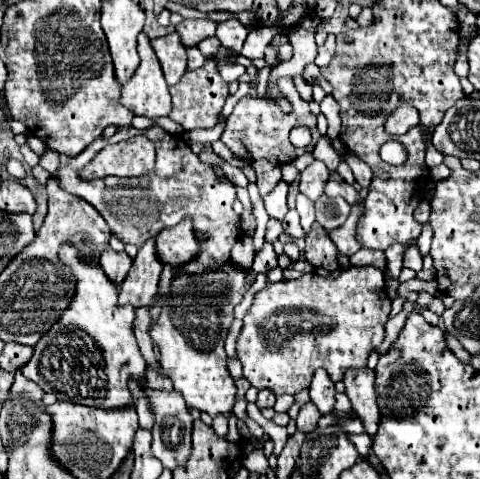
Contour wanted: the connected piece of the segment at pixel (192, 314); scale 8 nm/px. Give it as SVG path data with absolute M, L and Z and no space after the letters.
M226 261L224 269L212 269L212 273L196 273L196 277L188 277L188 273L180 273L180 269L184 269L184 265L178 265L172 269L174 277L170 283L170 293L164 297L162 311L156 323L150 327L150 337L162 353L160 365L164 367L166 375L172 379L174 389L184 395L186 405L190 409L206 411L212 417L216 413L230 415L234 397L236 397L236 385L228 373L224 341L234 321L234 307L244 299L244 293L250 289L250 281L248 281L250 269L240 269L232 261Z

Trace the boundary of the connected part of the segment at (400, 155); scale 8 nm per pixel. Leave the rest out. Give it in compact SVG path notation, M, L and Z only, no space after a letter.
M387 141L382 145L379 154L390 165L401 165L407 157L405 147L397 141Z

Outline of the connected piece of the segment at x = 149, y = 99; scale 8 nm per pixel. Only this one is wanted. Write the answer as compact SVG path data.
M146 33L138 35L140 65L136 73L122 85L120 103L136 115L162 117L170 113L170 93L162 75L158 57L150 45Z

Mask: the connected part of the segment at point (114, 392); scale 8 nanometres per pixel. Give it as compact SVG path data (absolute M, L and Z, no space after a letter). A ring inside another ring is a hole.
M66 243L60 247L60 261L76 279L76 295L50 331L34 345L34 355L22 367L22 373L62 401L104 409L130 405L132 393L128 379L144 381L146 371L146 363L132 333L134 307L118 307L116 285L108 281L102 265L96 259L84 259L76 245Z

